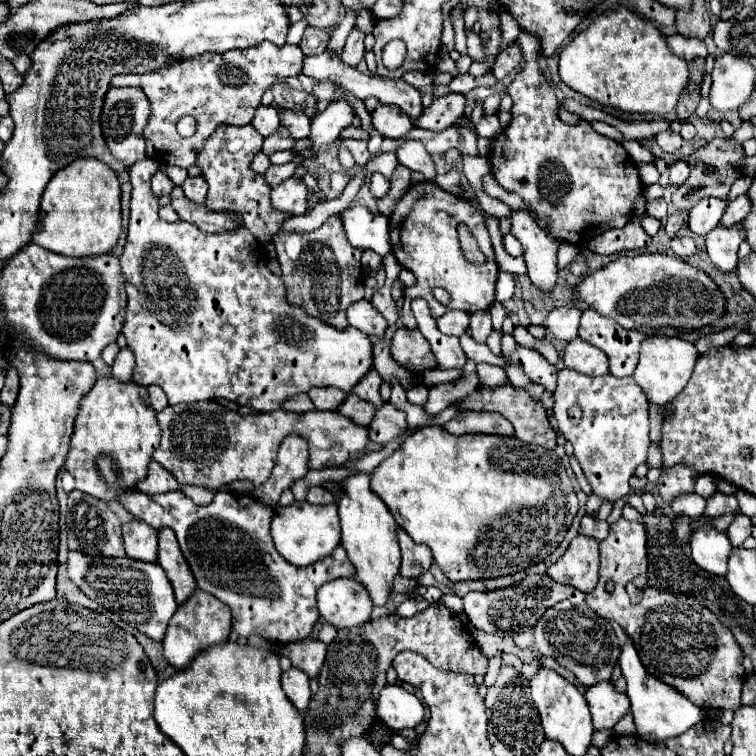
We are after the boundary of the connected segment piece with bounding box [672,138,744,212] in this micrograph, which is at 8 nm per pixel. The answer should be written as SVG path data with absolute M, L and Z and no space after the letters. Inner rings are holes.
M714 138L712 142L708 142L706 146L700 146L692 152L692 156L688 158L688 166L690 166L690 178L676 188L676 192L672 194L672 204L674 208L688 212L692 206L696 206L698 200L706 198L706 196L714 196L714 198L726 198L728 192L712 192L712 188L708 186L716 186L716 184L732 184L738 178L738 162L742 158L742 148L736 146L732 140L724 140L724 138Z

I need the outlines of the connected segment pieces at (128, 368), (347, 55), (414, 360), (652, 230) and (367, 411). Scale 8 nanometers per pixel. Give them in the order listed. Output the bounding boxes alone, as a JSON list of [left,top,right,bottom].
[[112,348,134,382],[340,30,364,66],[390,326,436,372],[640,214,662,237],[338,394,374,426]]

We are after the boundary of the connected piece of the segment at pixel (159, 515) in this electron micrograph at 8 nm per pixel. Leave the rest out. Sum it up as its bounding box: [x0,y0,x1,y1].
[120,490,356,644]

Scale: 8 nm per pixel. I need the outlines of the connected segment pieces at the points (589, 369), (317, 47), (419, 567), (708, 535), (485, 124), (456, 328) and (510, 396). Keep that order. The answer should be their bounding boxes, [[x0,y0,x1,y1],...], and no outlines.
[[562,336,608,376],[300,26,328,56],[398,528,432,578],[692,526,732,576],[476,116,504,138],[438,310,470,336],[462,384,556,450]]

